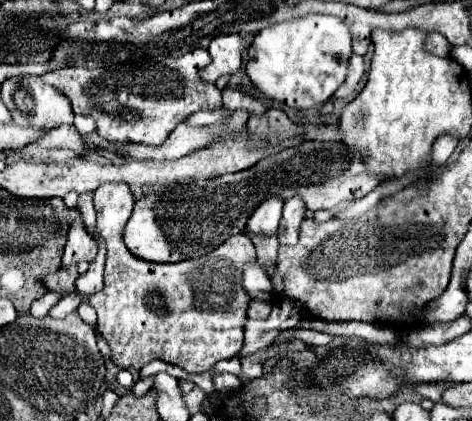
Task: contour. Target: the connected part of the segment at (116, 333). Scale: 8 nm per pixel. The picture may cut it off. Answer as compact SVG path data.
M101 184L93 192L93 202L97 210L97 234L105 240L107 246L107 264L105 264L105 286L95 296L81 296L79 292L67 294L51 308L49 316L63 318L75 312L83 300L87 300L97 310L97 330L107 340L111 348L111 362L119 368L141 370L151 360L163 360L183 368L185 372L205 372L213 368L219 360L235 358L243 348L243 326L245 312L249 306L249 294L241 286L241 268L245 262L255 260L255 246L245 234L231 236L217 250L197 258L175 264L153 264L135 258L123 244L123 228L133 210L133 194L127 184Z

